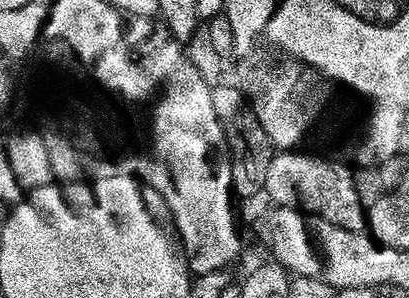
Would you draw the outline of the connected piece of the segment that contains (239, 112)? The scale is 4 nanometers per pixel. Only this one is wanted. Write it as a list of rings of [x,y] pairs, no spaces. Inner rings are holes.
[[[236,83],[216,84],[211,87],[211,106],[215,106],[215,114],[223,126],[223,134],[227,146],[234,153],[241,152],[244,148],[253,148],[251,153],[245,152],[242,156],[232,157],[231,178],[233,179],[233,192],[238,197],[253,196],[257,191],[262,191],[265,183],[265,175],[269,173],[269,163],[275,154],[273,143],[267,138],[263,126],[259,126],[259,118],[255,118],[253,107],[245,98],[245,93],[241,91]]]

